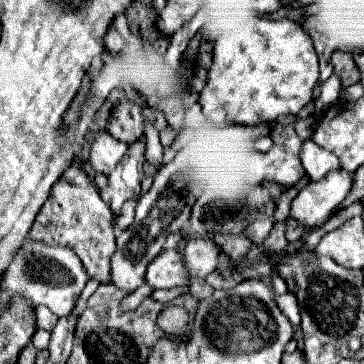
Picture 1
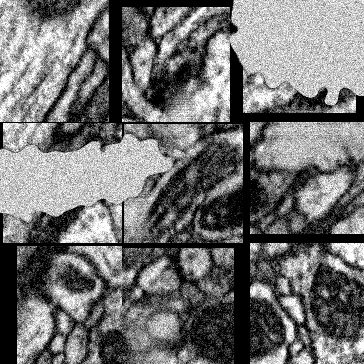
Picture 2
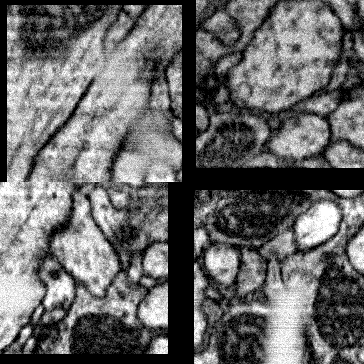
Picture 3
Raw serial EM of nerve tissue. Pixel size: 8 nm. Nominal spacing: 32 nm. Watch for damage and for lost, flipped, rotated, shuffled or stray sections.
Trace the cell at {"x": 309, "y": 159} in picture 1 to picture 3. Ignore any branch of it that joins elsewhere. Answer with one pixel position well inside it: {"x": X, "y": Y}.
{"x": 349, "y": 161}

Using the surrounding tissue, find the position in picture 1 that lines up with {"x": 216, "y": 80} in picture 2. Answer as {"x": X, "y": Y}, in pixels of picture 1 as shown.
{"x": 229, "y": 73}

